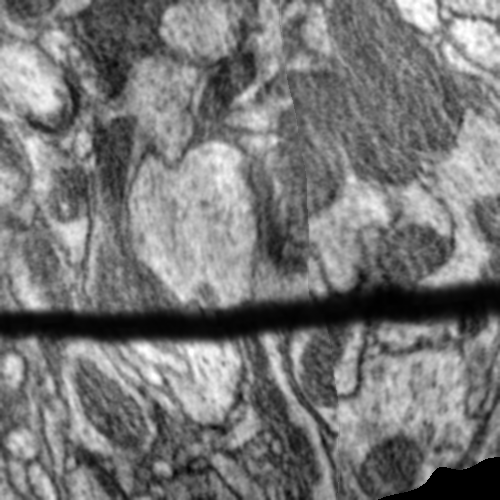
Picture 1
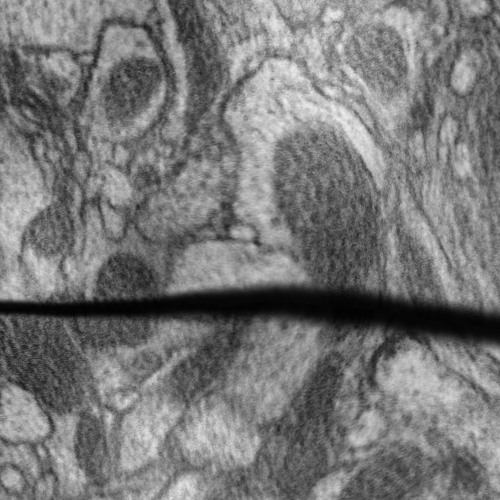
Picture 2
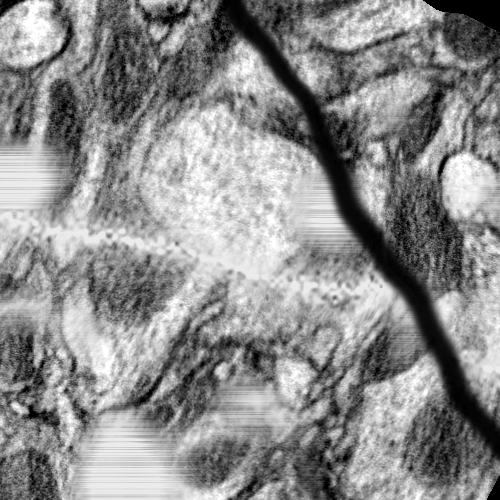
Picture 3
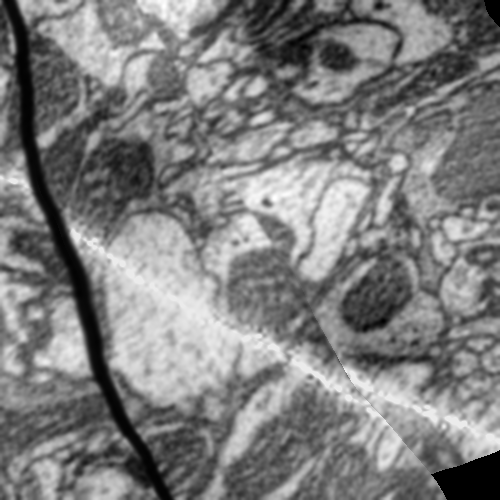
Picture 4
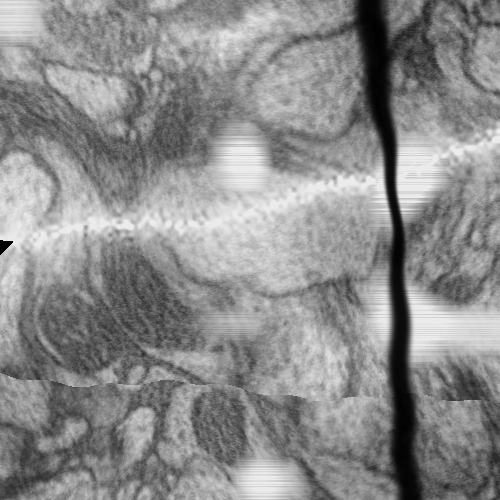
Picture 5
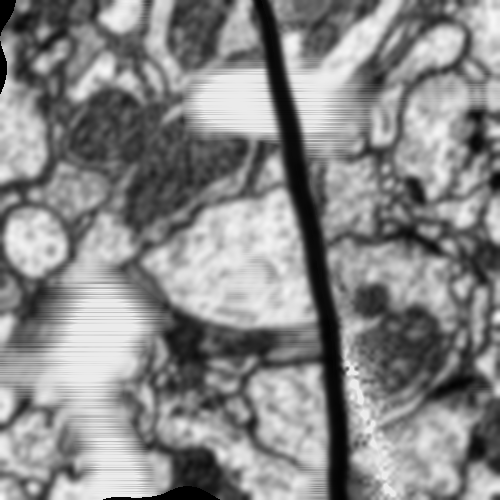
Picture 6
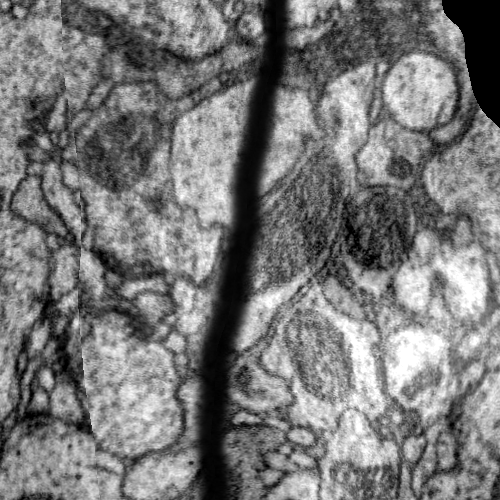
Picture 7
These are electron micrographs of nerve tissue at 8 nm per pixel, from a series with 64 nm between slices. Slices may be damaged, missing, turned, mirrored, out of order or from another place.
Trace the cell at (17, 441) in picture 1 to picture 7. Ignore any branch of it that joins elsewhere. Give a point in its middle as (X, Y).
(446, 445)

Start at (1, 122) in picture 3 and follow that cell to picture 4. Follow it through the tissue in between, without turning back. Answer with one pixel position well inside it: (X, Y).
(340, 488)

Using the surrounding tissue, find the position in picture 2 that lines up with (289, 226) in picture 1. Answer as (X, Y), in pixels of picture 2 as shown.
(133, 289)

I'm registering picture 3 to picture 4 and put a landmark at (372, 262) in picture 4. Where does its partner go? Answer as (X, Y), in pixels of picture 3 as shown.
(36, 363)

